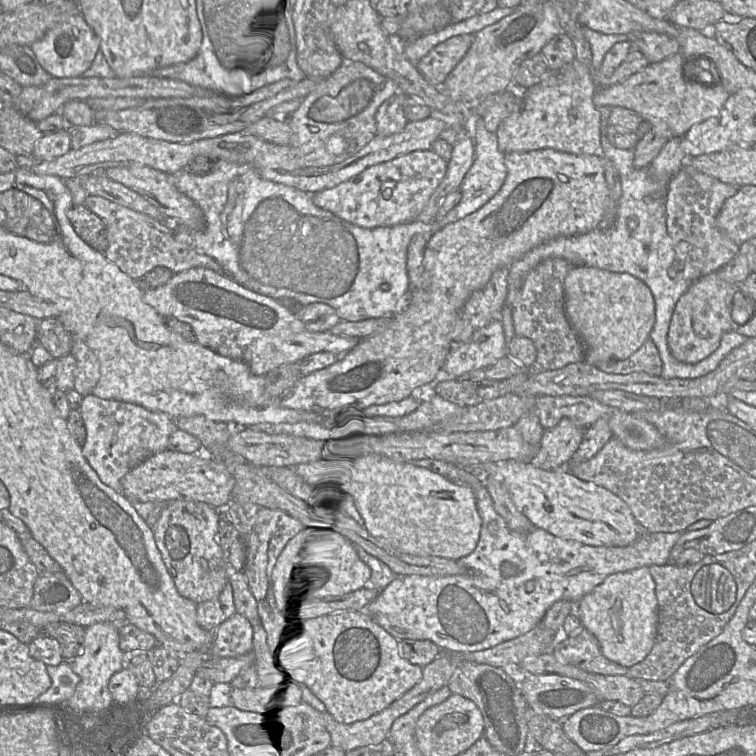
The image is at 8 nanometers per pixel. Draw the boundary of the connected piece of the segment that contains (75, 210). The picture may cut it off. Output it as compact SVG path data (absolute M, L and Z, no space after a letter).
M74 204L67 211L77 235L93 249L104 253L108 248L107 229L104 221L84 204Z

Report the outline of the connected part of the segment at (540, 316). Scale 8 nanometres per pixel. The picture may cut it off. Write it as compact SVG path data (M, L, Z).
M563 258L546 259L527 274L522 285L517 290L508 291L506 306L510 306L512 310L514 335L530 339L536 347L535 371L559 370L570 364L585 361L584 346L565 313L564 281L574 267Z

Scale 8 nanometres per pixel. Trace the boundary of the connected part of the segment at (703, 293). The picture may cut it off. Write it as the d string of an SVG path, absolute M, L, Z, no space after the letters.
M716 272L707 274L696 280L677 301L668 330L667 342L671 354L680 362L696 364L711 355L720 345L722 335L732 330L733 302L740 297L746 297L739 290L739 285L722 280Z

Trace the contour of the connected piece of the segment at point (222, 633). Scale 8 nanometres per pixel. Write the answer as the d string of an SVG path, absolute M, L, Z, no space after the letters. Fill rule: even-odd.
M236 612L213 632L209 649L212 658L236 657L253 650L254 629L251 622Z

